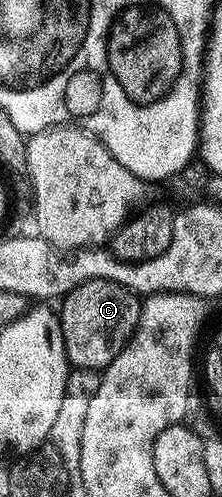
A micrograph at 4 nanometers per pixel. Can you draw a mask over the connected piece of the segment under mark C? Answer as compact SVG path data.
M92 279L80 283L72 292L61 298L60 320L66 360L74 369L101 371L130 342L142 314L139 294L125 289L120 283L108 279Z

